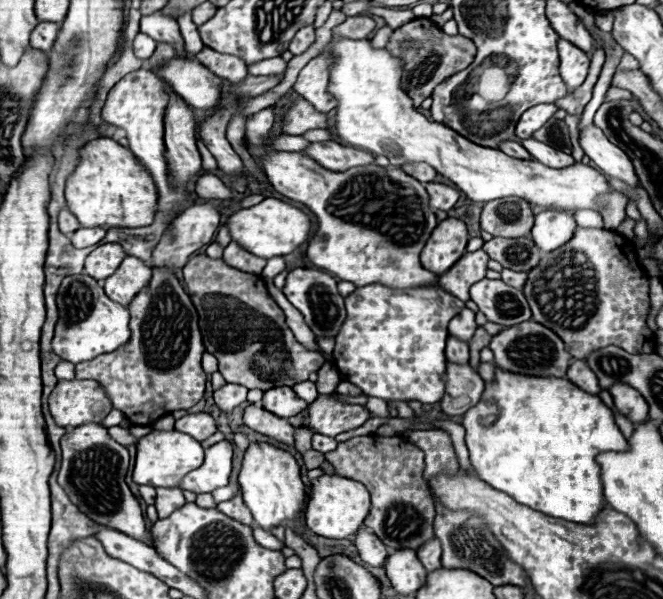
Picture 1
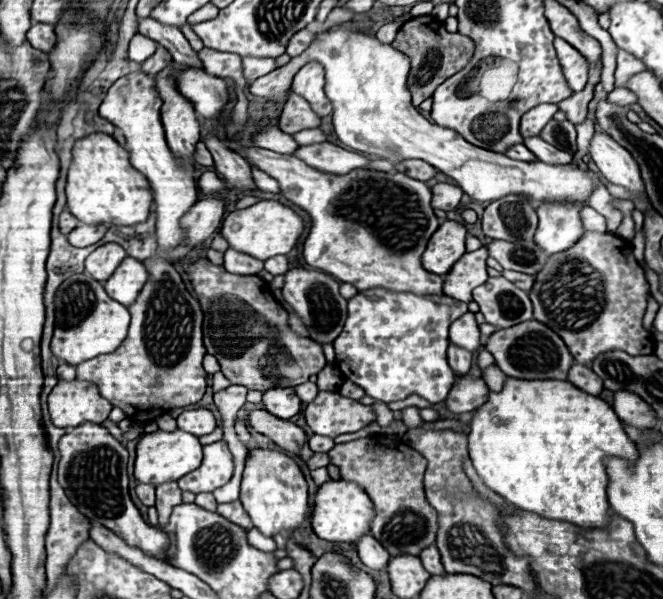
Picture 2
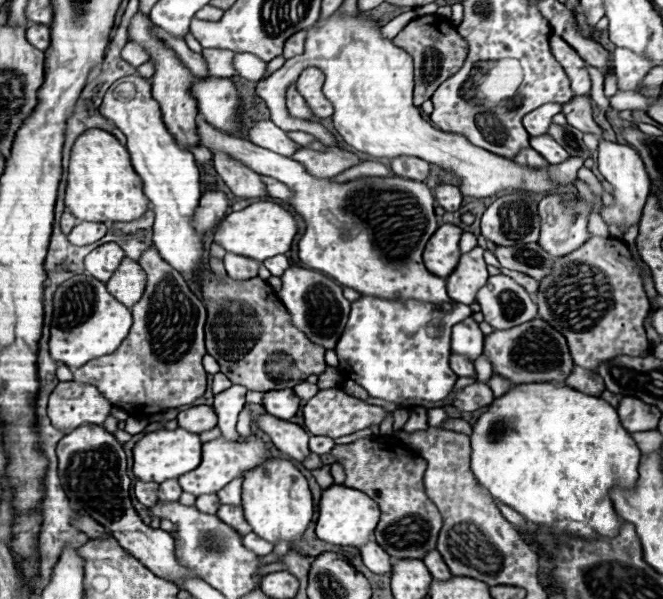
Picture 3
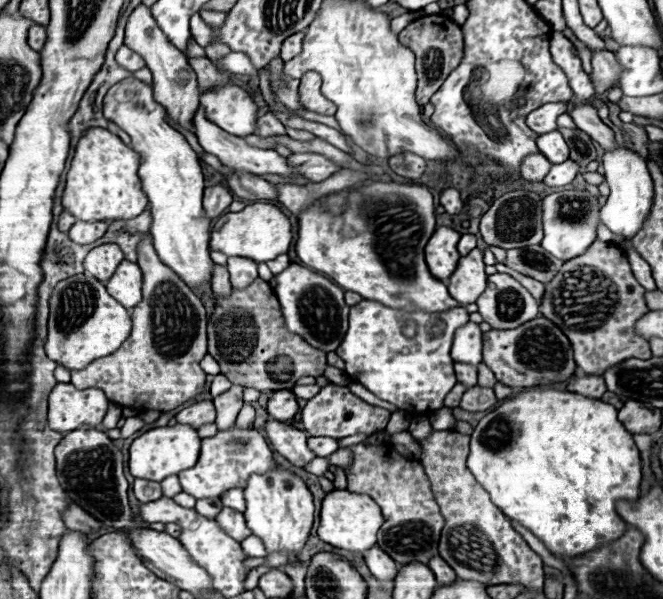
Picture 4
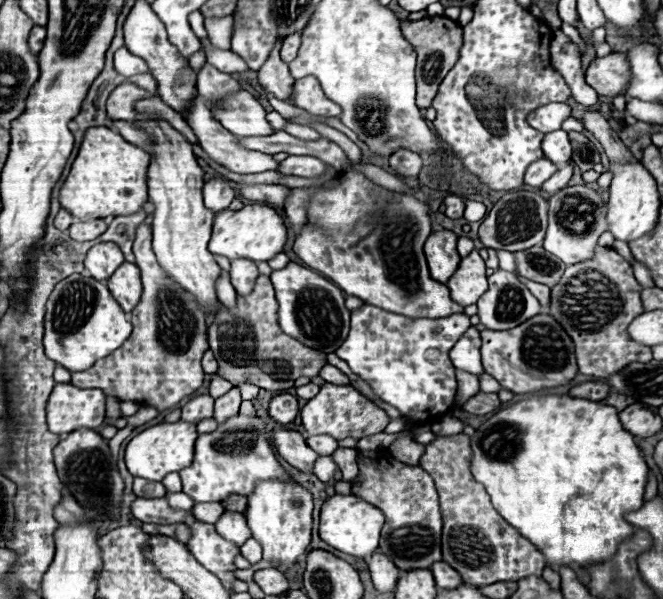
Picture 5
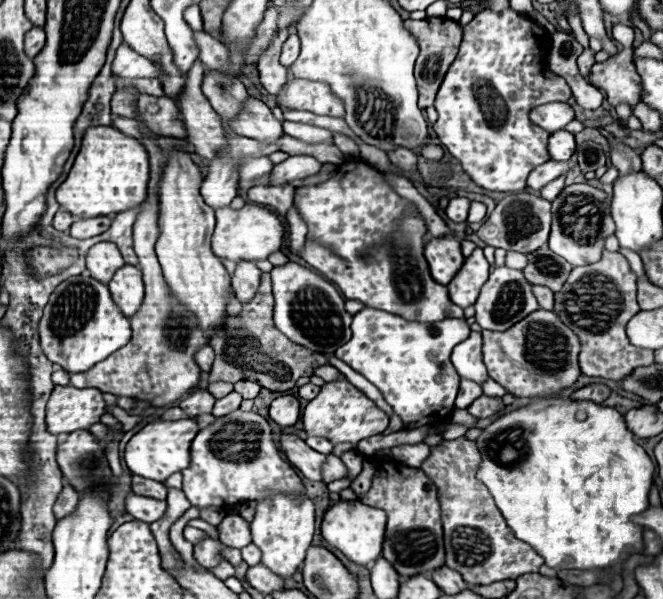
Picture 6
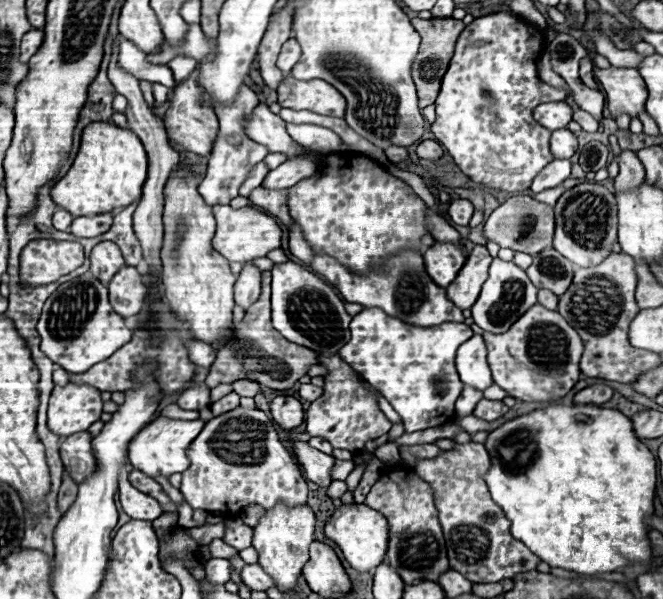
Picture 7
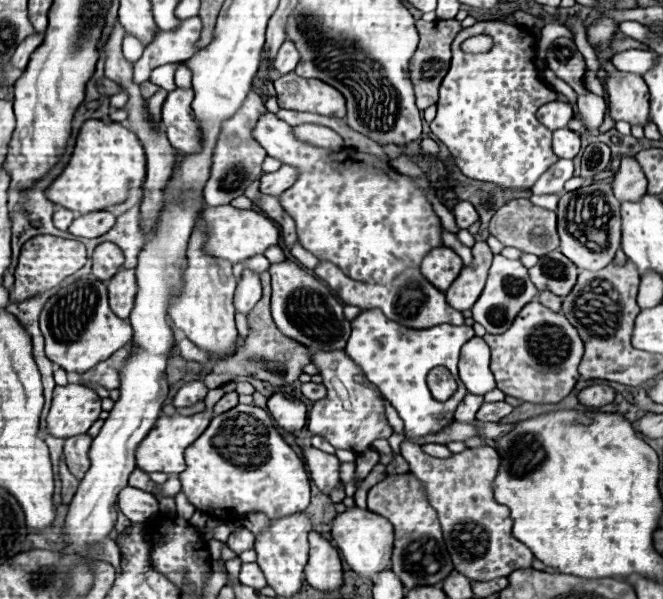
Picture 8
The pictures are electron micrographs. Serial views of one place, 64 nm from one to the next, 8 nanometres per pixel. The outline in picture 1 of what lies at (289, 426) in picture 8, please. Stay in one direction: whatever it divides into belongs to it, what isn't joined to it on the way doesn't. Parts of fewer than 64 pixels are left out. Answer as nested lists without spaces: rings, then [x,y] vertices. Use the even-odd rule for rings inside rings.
[[[280,386],[276,390],[266,390],[262,404],[268,412],[278,414],[280,418],[296,416],[298,412],[302,412],[308,406],[302,398],[296,398],[292,388],[286,388],[286,386]]]

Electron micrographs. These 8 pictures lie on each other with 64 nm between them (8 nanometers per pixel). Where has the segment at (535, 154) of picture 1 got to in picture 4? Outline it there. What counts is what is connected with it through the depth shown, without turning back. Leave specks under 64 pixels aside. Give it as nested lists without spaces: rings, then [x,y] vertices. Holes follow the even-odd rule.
[[[560,132],[538,136],[536,146],[540,154],[544,154],[552,164],[562,164],[564,160],[568,160],[568,146],[564,144],[564,138]]]

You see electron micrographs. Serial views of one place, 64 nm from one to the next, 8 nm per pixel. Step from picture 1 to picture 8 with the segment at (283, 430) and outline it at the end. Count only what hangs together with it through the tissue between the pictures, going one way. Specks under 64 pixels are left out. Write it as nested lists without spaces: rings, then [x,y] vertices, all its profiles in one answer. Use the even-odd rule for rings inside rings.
[[[302,448],[302,460],[306,462],[312,482],[322,490],[322,494],[328,494],[340,482],[338,478],[340,460],[336,456],[316,448]]]

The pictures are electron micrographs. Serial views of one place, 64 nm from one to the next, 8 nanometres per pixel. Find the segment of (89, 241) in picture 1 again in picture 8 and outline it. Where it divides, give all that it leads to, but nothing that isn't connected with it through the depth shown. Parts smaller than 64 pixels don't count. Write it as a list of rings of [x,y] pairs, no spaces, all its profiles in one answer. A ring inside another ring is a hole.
[[[108,210],[90,212],[90,214],[74,218],[68,232],[74,234],[74,236],[82,236],[82,238],[98,238],[98,236],[106,234],[114,226],[114,220],[116,220],[114,214],[108,212]]]

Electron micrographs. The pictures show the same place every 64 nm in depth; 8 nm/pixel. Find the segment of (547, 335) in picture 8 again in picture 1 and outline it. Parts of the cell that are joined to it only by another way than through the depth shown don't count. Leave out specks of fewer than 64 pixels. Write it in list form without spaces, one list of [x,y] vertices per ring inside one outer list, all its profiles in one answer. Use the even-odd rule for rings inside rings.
[[[528,320],[520,326],[512,326],[496,334],[490,342],[490,350],[494,352],[494,362],[508,372],[528,374],[528,376],[554,376],[564,378],[568,366],[572,364],[572,356],[566,350],[564,342],[546,326],[540,326],[534,320]]]

